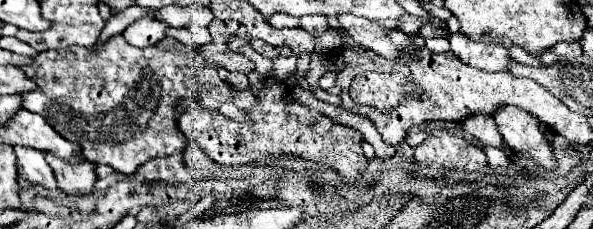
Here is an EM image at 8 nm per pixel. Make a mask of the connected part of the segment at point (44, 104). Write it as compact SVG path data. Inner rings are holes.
M121 34L113 36L107 44L99 46L97 50L71 46L65 50L41 52L33 58L33 64L23 66L23 70L31 80L39 84L37 92L23 94L23 106L29 112L41 114L47 120L47 124L53 130L57 130L63 138L79 142L89 162L113 166L117 172L123 174L135 174L137 168L151 158L163 158L185 150L185 136L175 124L175 106L181 98L195 96L197 104L201 104L207 110L219 110L225 102L231 102L233 98L229 84L225 84L217 76L215 68L201 60L197 48L185 44L179 44L173 50L161 50L157 46L133 48L127 40L123 40ZM69 108L85 116L69 116Z

